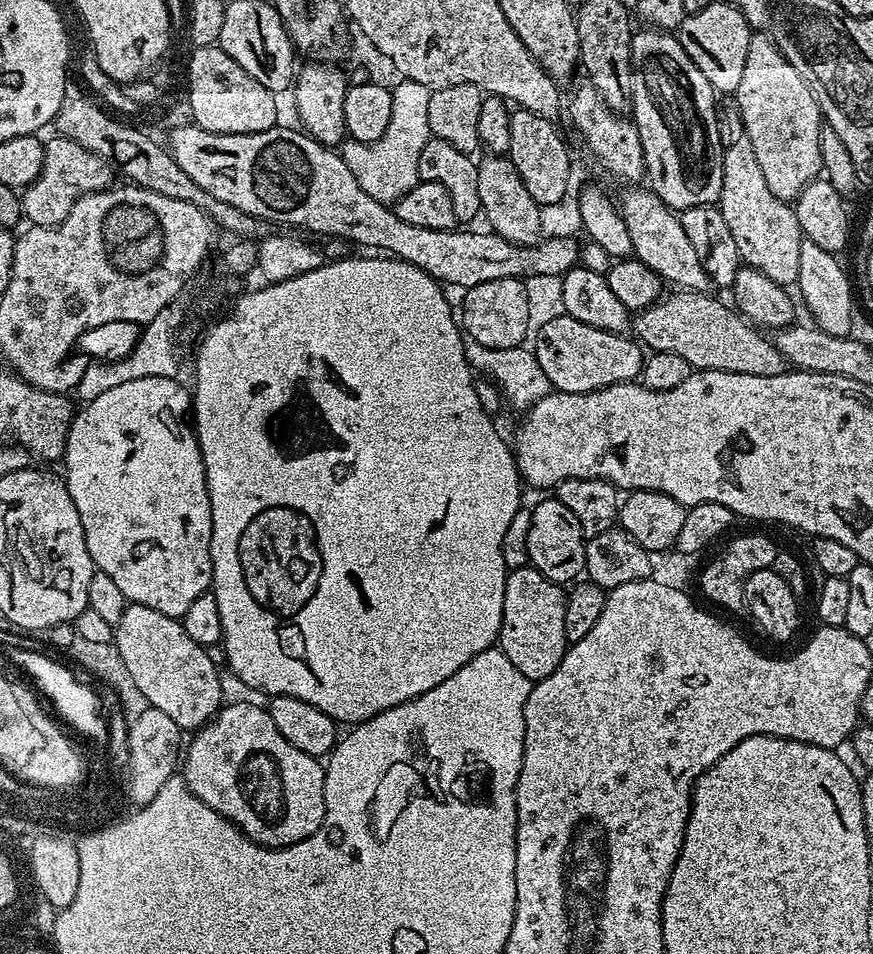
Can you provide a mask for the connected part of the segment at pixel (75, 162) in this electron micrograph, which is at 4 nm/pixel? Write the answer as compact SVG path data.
M59 134L53 135L53 140L50 139L44 145L44 165L42 166L42 170L40 171L40 177L32 183L28 188L23 189L22 192L22 216L25 221L29 225L39 226L42 228L52 228L55 224L61 224L66 217L70 214L70 210L74 206L76 202L82 199L84 196L89 196L91 192L102 192L105 188L109 187L113 183L112 180L112 172L114 176L114 168L113 165L109 164L107 160L104 160L98 154L94 154L90 150L86 150L82 146L78 146L78 142L74 142L70 138L66 138L65 136L61 136Z

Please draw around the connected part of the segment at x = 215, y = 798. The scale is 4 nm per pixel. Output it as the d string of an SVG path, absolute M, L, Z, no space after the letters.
M225 703L204 727L195 729L193 736L196 737L189 744L187 741L186 755L182 760L184 785L199 800L206 802L206 806L232 821L248 839L269 848L284 848L320 829L324 821L325 765L317 757L286 742L274 726L267 707Z

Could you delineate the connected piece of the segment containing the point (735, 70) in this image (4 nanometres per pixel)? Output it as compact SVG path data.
M714 2L698 14L687 14L679 26L678 35L682 50L702 70L706 82L717 93L735 93L738 82L742 82L742 69L746 66L746 54L750 50L750 38L753 34L748 19L730 2Z

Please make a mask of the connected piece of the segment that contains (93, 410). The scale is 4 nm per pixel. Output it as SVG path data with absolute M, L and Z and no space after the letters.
M134 378L134 382L122 382L122 386L113 386L106 394L98 394L98 398L87 401L84 409L77 411L72 418L72 427L68 429L68 441L64 447L62 465L63 479L68 486L68 493L78 510L78 518L82 522L82 530L86 538L86 550L90 550L93 565L99 571L110 574L111 580L122 590L129 604L150 606L150 610L158 610L158 614L166 614L183 618L186 610L194 606L194 602L203 592L212 587L212 511L208 497L208 483L204 459L200 453L200 443L196 440L196 429L190 423L192 396L179 384L179 379L166 378Z

